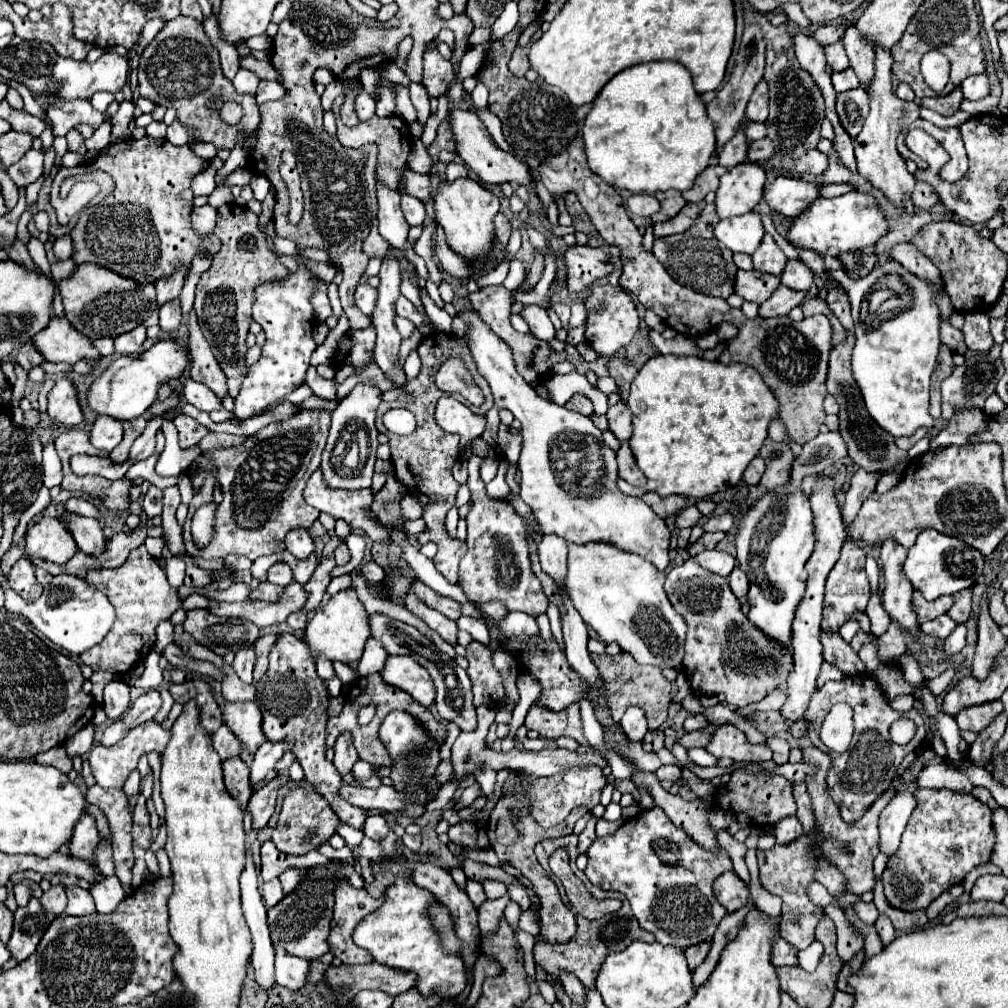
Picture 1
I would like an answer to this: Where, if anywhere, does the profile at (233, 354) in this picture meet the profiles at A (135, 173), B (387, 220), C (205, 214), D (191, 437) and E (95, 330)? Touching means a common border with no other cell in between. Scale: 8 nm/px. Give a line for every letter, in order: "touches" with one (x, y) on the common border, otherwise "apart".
A: touches (220, 244)
B: apart
C: touches (215, 221)
D: apart
E: apart

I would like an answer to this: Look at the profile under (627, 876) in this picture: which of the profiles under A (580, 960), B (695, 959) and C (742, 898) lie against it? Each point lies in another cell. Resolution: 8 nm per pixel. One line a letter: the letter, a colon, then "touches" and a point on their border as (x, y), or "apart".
A: touches (638, 922)
B: touches (696, 944)
C: touches (713, 891)

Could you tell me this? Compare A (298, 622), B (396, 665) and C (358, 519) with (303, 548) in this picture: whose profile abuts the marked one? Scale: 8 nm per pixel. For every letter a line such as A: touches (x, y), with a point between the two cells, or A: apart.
A: apart
B: apart
C: apart

